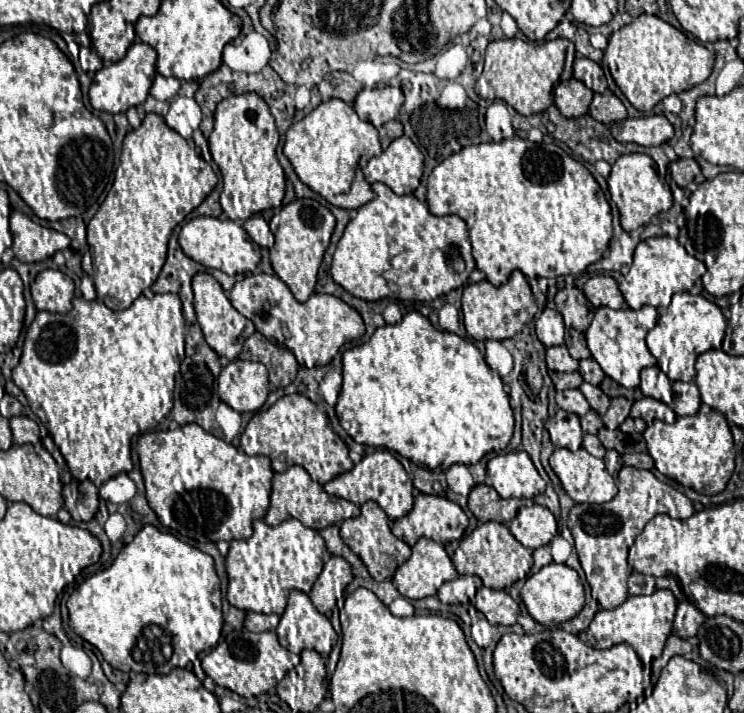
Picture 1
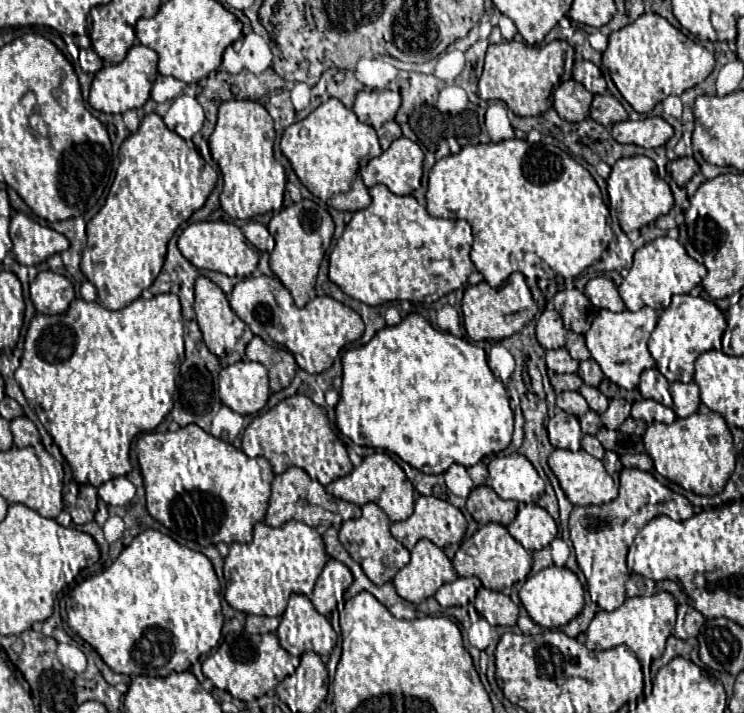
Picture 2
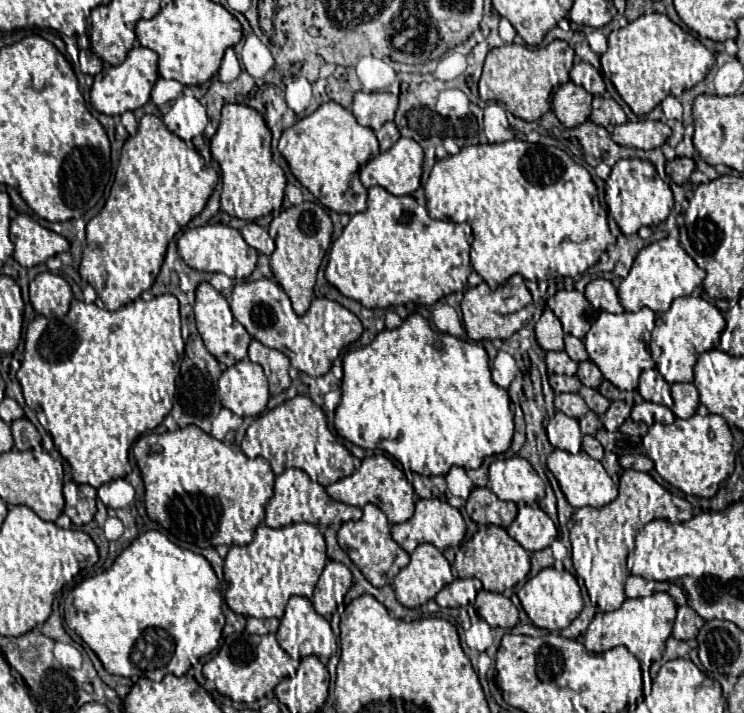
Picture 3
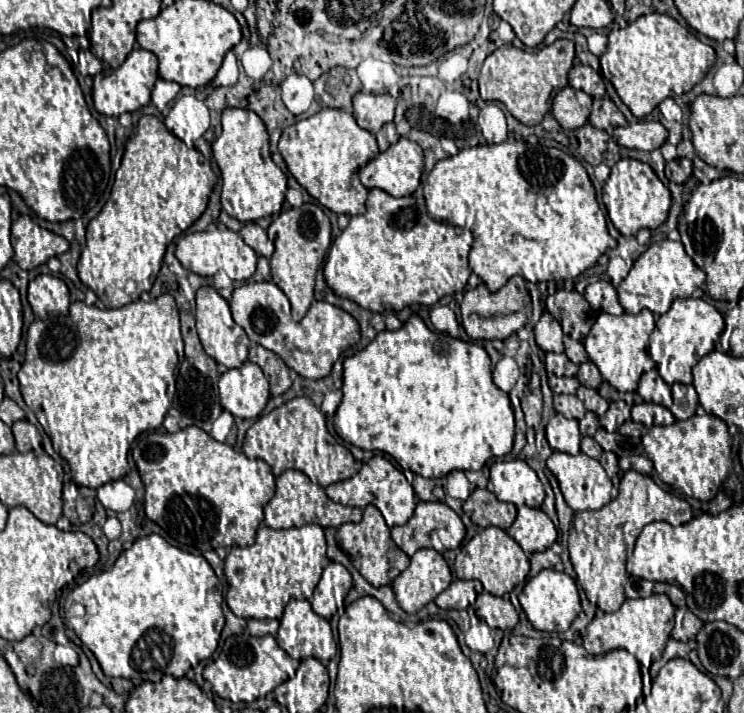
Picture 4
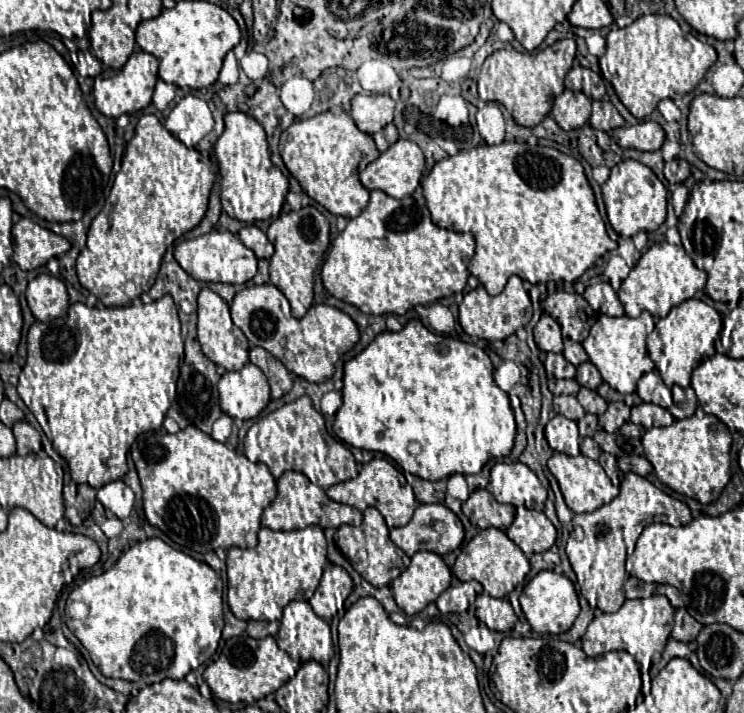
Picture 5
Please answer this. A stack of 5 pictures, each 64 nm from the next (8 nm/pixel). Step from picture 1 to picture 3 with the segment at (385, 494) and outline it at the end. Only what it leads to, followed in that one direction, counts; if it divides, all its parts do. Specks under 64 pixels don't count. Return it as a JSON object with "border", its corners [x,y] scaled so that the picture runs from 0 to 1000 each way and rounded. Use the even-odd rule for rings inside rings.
{"border":[[[516,637],[489,642],[487,654],[481,659],[476,659],[473,668],[465,668],[465,670],[438,682],[438,690],[444,693],[444,698],[470,707],[470,710],[487,712],[489,707],[503,707],[522,724],[524,735],[546,732],[556,721],[556,684],[546,673],[543,662]]]}

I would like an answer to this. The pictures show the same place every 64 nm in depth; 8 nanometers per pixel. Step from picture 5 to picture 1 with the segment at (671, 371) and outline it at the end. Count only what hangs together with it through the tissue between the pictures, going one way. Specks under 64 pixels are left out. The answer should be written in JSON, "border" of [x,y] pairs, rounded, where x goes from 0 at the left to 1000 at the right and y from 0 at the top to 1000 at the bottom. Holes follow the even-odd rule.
{"border":[[[914,410],[903,415],[901,429],[887,440],[882,457],[871,466],[868,480],[876,499],[884,505],[887,519],[906,536],[930,536],[935,527],[935,502],[949,491],[969,489],[976,466],[976,446],[970,435],[949,421],[946,415],[930,415],[927,410]]]}

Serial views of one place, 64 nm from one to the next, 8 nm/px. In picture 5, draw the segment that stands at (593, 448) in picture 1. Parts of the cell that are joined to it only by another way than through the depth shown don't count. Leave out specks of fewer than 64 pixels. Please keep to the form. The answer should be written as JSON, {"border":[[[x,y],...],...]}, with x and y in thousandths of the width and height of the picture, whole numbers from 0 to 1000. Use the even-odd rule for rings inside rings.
{"border":[[[782,614],[782,623],[780,623],[780,634],[785,637],[785,640],[790,640],[790,642],[796,642],[796,645],[804,645],[804,640],[806,640],[806,626],[796,617],[796,614]]]}

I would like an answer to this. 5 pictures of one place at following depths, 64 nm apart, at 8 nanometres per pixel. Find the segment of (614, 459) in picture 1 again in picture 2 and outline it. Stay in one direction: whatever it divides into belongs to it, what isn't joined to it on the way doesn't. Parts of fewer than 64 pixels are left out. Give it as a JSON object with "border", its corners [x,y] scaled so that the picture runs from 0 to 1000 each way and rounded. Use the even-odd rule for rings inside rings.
{"border":[[[815,633],[809,647],[821,668],[832,659],[832,640],[827,634]]]}

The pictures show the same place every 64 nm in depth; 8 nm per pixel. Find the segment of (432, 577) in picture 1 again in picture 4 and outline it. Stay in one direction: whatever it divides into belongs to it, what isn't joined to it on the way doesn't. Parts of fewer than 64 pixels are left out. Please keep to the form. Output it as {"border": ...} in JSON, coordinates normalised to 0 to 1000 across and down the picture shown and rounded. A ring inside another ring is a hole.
{"border":[[[565,769],[551,783],[548,797],[527,816],[538,853],[548,861],[562,858],[581,844],[608,816],[608,802],[591,774]]]}

